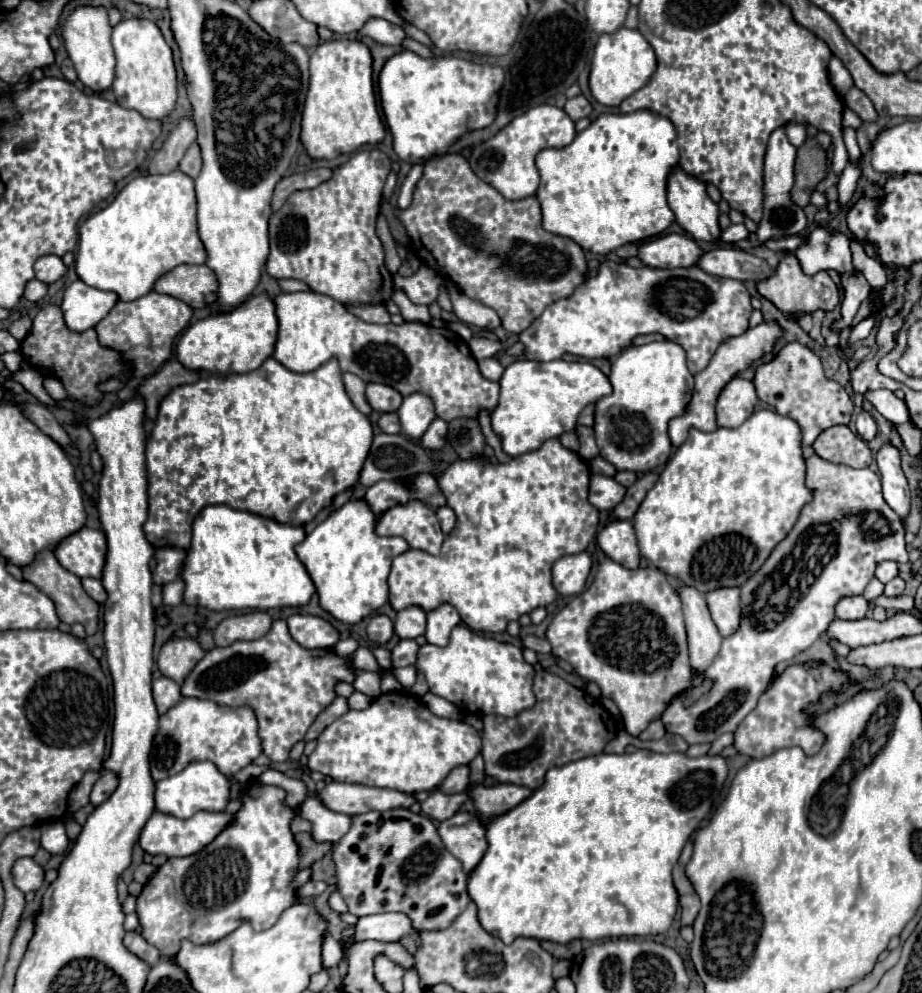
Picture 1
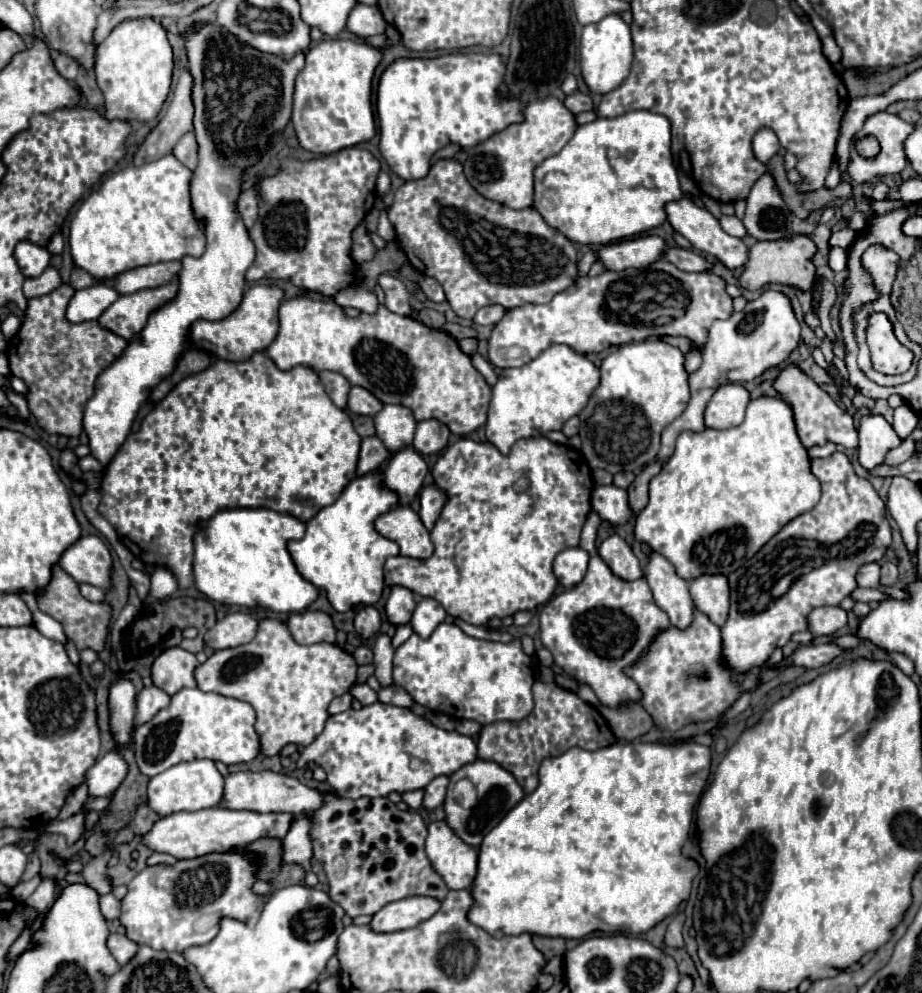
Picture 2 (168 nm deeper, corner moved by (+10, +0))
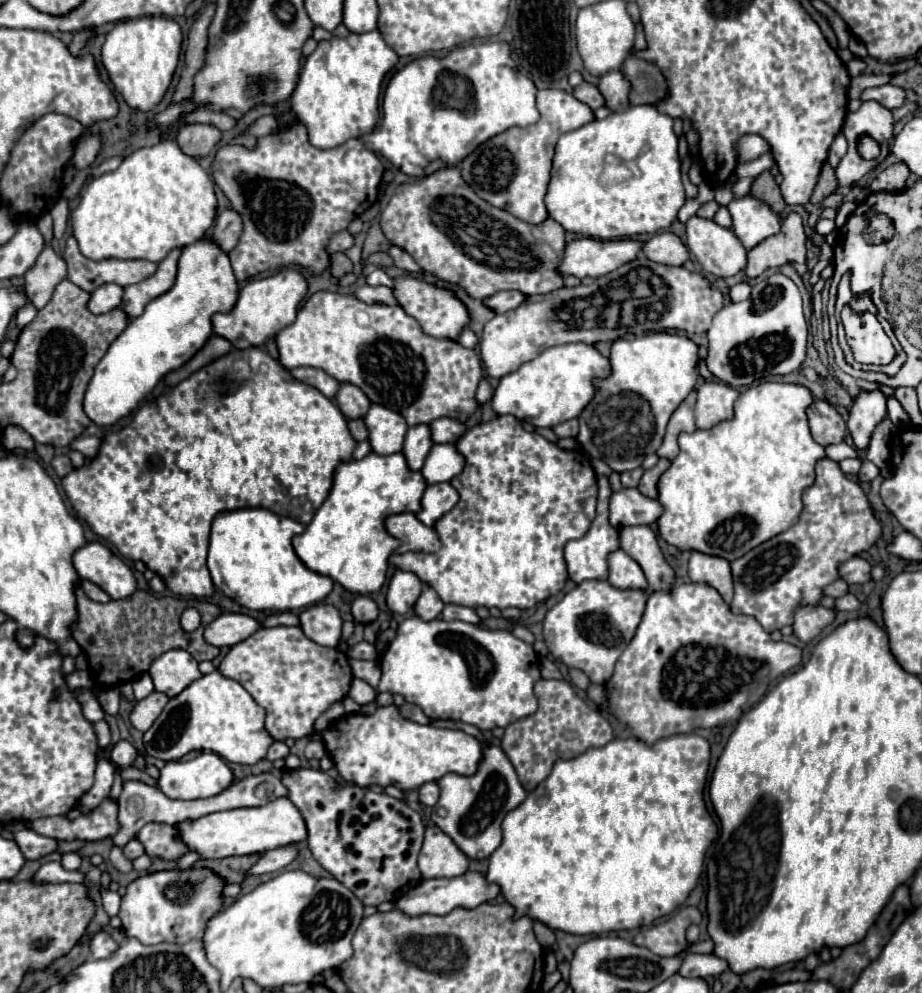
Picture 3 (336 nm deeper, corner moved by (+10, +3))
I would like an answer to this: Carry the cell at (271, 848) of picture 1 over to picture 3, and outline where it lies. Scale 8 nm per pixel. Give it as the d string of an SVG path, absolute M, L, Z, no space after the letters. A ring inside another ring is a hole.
M209 869L159 871L135 879L121 899L119 917L127 937L135 937L145 945L187 943L201 937L207 921L223 907L223 879Z

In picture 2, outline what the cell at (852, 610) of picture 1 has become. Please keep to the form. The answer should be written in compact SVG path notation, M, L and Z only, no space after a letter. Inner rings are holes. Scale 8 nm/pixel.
M821 606L809 614L809 630L815 636L835 634L847 626L847 610L841 606Z

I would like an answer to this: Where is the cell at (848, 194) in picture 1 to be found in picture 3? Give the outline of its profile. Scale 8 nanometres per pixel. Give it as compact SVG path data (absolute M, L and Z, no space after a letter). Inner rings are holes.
M881 85L881 87L871 87L871 89L865 89L861 93L861 99L867 101L867 99L873 99L877 103L881 103L883 107L887 109L897 109L905 103L905 91L901 87L895 87L895 85Z

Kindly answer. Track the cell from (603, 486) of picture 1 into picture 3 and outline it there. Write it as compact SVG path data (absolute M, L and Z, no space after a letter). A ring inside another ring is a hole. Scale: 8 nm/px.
M621 489L611 495L609 521L613 527L621 529L627 525L653 525L663 507L657 499L649 499L639 493L639 489Z

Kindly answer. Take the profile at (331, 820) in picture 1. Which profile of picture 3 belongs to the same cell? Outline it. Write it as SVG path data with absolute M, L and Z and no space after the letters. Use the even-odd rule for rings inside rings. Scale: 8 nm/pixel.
M287 845L287 847L273 849L273 851L265 851L265 855L247 873L249 875L263 875L263 873L281 871L297 857L297 851L299 851L299 845Z

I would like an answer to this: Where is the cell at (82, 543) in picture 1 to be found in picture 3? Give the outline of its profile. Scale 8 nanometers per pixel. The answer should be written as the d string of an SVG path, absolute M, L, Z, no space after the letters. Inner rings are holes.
M87 543L73 555L81 579L99 585L111 599L127 599L137 591L133 571L101 543Z

